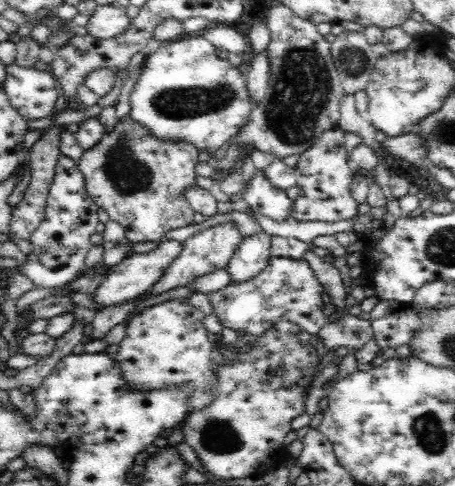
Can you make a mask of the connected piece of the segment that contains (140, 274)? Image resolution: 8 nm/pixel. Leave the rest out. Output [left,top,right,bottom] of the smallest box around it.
[91,242,184,312]

